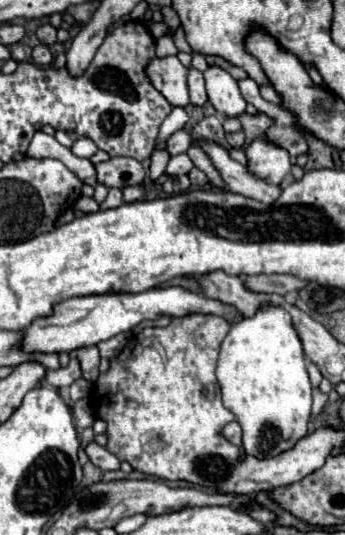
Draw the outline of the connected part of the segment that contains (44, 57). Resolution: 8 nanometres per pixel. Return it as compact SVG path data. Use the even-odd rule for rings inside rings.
M35 46L33 48L33 62L35 64L39 64L39 66L49 66L51 62L53 62L53 56L51 56L51 52L49 52L49 48L47 46Z

